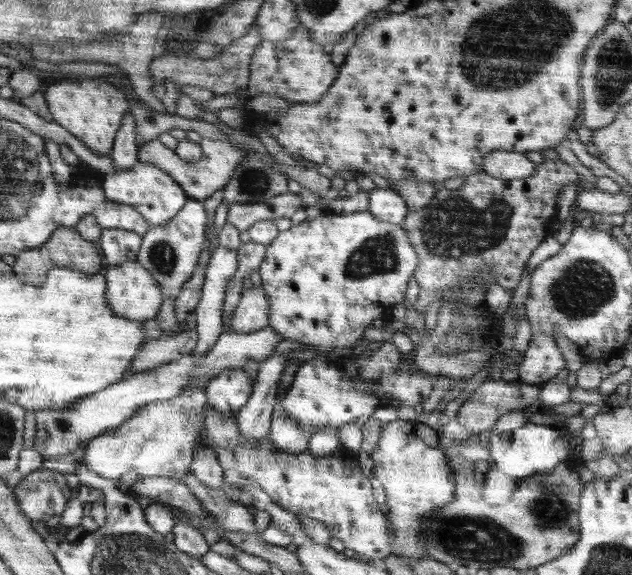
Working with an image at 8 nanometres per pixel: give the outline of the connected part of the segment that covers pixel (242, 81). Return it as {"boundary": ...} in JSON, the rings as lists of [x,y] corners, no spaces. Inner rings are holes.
{"boundary":[[[253,24],[247,34],[235,39],[217,57],[200,59],[199,57],[194,58],[189,53],[156,54],[151,61],[149,74],[151,74],[153,84],[164,85],[165,82],[171,82],[179,88],[181,86],[199,86],[213,91],[216,95],[239,92],[248,89],[251,59],[261,41],[263,41],[262,36],[259,36],[258,28],[256,24]]]}

